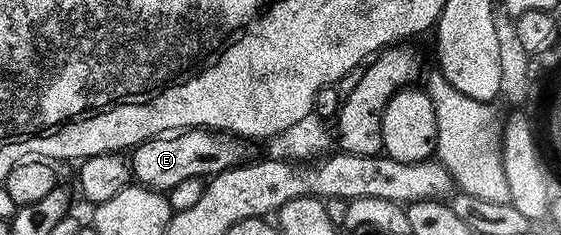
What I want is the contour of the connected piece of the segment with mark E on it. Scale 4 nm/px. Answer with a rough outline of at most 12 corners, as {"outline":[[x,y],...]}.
{"outline":[[208,128],[153,136],[131,176],[168,194],[246,159],[246,141]]}

